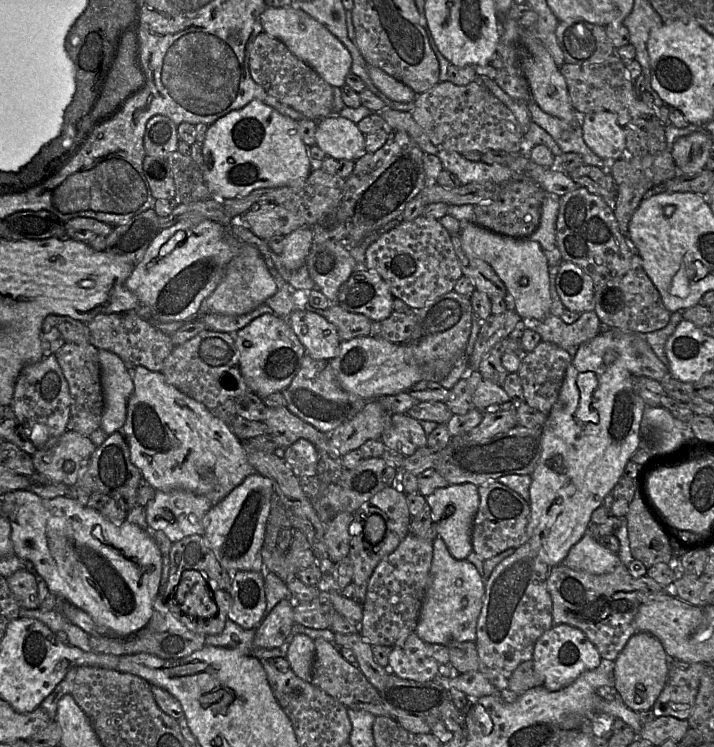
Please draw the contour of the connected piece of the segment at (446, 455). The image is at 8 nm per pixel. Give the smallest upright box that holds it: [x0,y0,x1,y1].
[435,425,542,486]

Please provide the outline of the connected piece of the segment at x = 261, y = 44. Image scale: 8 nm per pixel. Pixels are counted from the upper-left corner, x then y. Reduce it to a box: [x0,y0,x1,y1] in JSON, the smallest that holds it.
[248,33,333,121]

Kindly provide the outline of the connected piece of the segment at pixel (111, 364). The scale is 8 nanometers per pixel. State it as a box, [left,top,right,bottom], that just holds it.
[98,349,134,434]

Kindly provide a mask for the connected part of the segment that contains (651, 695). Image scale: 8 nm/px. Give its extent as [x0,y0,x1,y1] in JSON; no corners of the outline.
[612,632,670,712]

